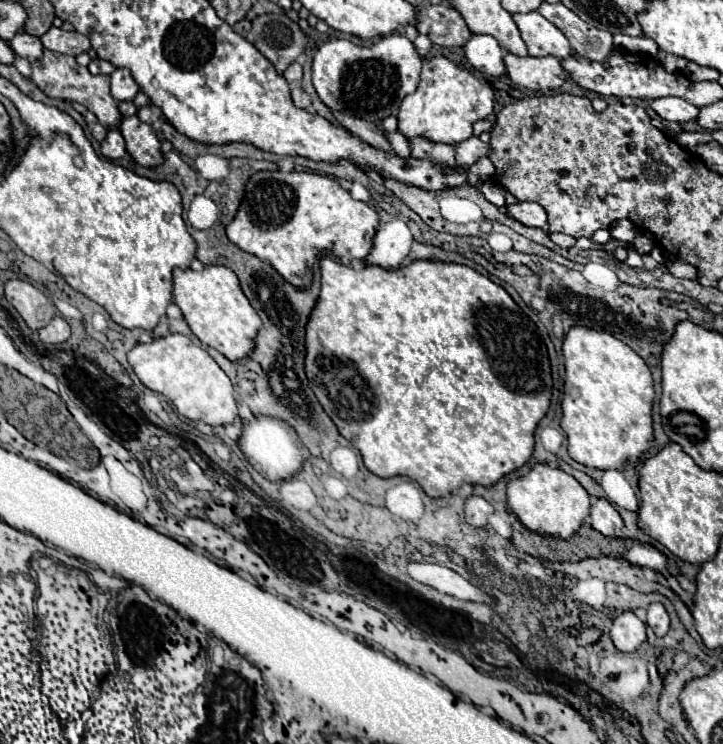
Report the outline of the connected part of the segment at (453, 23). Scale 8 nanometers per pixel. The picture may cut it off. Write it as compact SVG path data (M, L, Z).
M449 3L423 5L419 11L417 29L441 47L463 47L471 37L463 17Z

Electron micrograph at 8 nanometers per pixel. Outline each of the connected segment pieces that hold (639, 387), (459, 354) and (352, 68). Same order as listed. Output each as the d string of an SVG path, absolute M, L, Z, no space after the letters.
M573 327L563 343L565 355L565 397L563 397L563 431L567 433L569 457L591 469L623 471L627 463L637 463L643 453L655 447L653 435L653 377L645 361L623 341L609 333L587 327Z
M323 257L321 295L307 323L305 345L307 345L305 373L311 389L315 391L327 415L337 425L339 433L361 453L365 467L377 477L387 479L387 477L405 475L417 481L429 497L445 497L451 491L459 489L463 483L491 487L501 477L521 469L533 455L535 429L537 423L545 417L553 393L547 347L539 335L537 325L519 309L519 305L509 297L509 293L501 285L479 275L467 265L441 263L441 261L413 261L411 265L401 267L397 271L387 271L375 265L353 269L331 257Z
M399 33L385 35L379 43L373 43L369 47L355 45L347 39L331 39L331 41L321 43L313 57L313 87L319 99L331 111L349 113L365 121L383 121L389 115L397 115L397 109L403 97L417 89L419 73L421 73L421 57L417 55L413 43L405 35L399 35Z

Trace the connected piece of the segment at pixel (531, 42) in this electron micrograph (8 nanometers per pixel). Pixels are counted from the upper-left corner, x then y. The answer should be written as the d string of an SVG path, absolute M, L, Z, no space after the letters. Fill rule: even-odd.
M517 13L513 15L523 41L529 47L529 55L547 57L553 55L557 59L567 59L573 55L573 47L567 37L541 13Z

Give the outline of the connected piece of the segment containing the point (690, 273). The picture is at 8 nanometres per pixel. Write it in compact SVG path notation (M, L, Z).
M674 260L667 264L668 271L675 277L684 279L697 279L697 269L692 265L685 264L679 260Z

